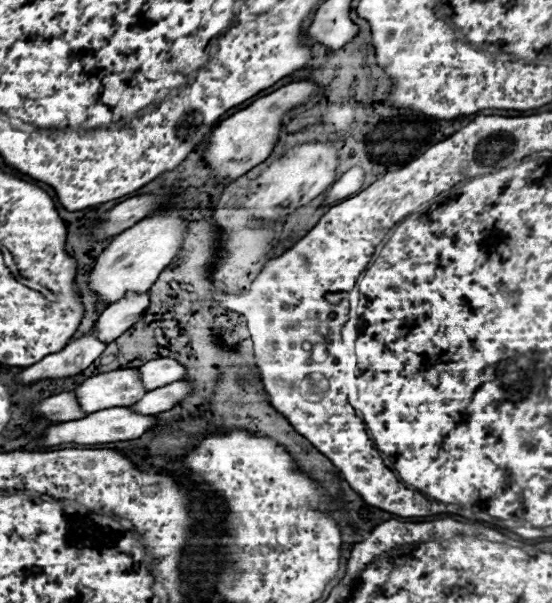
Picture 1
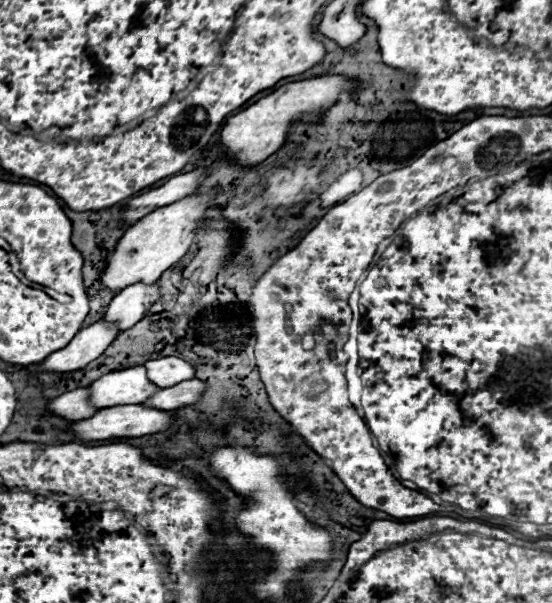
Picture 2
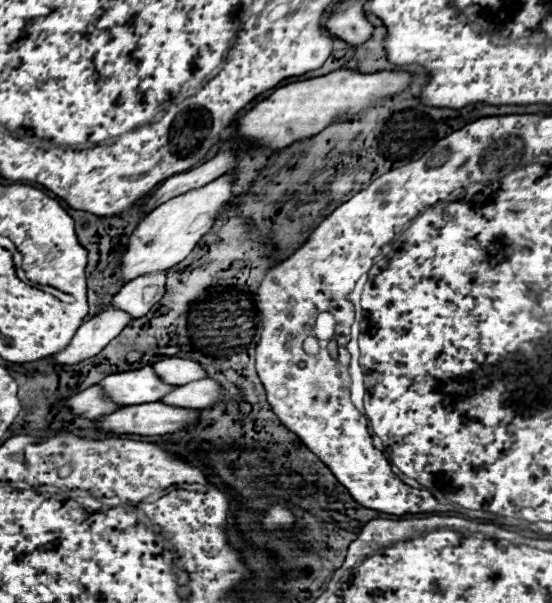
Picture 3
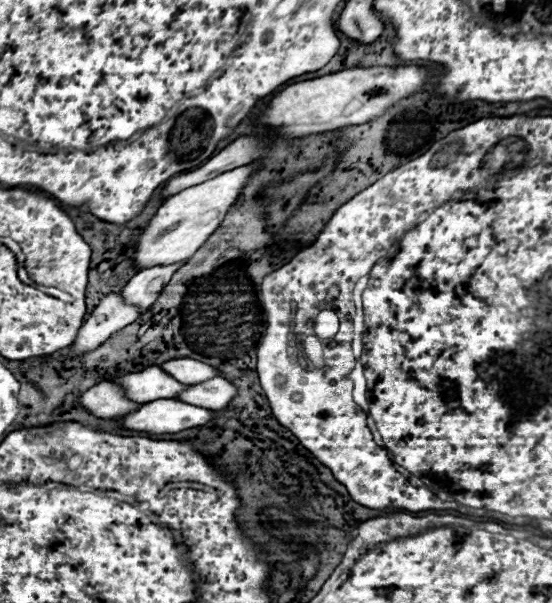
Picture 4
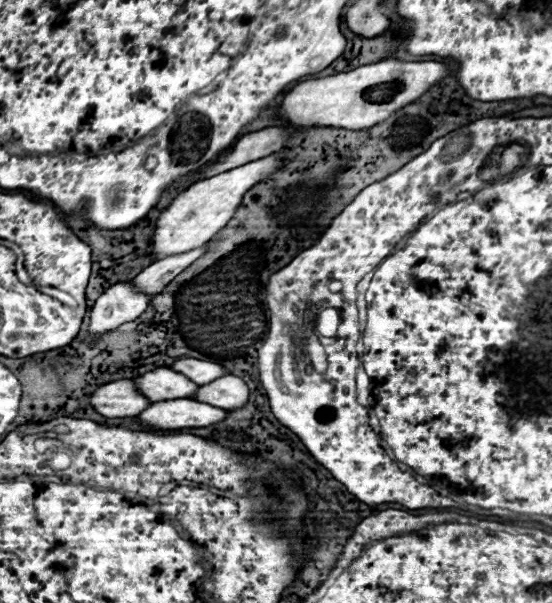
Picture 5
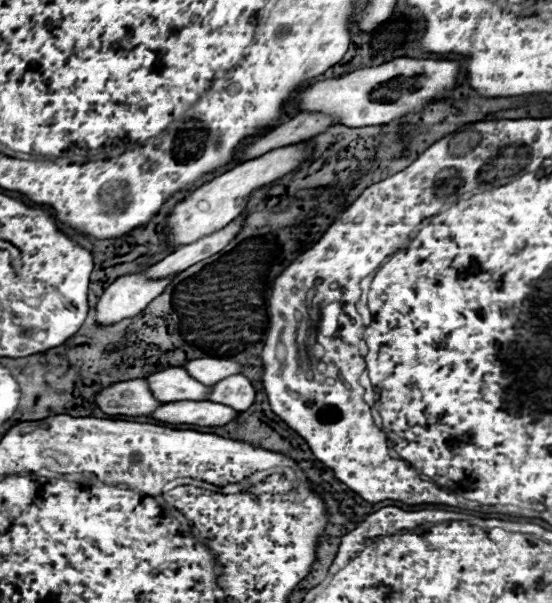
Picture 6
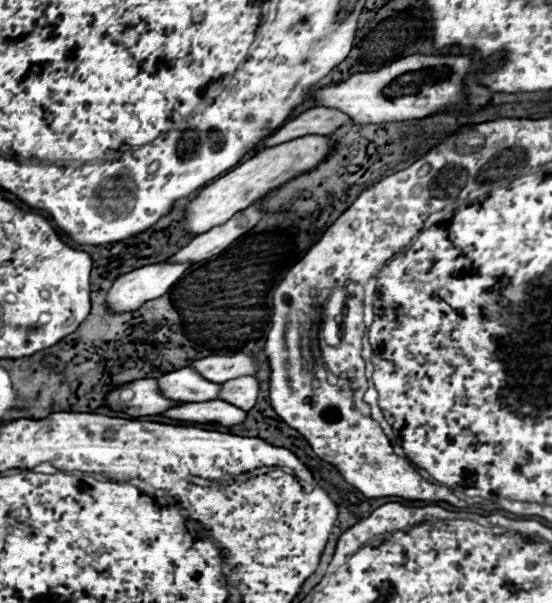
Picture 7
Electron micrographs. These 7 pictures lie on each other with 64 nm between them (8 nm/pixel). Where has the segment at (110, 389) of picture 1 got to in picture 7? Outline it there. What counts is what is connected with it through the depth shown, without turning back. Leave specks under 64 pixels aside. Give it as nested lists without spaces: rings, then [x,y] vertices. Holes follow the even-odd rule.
[[[186,366],[186,368],[180,368],[180,370],[174,370],[174,372],[168,372],[168,374],[160,376],[158,384],[160,384],[160,390],[168,398],[180,400],[180,402],[220,398],[220,390],[222,390],[222,384],[208,382],[192,366]]]

